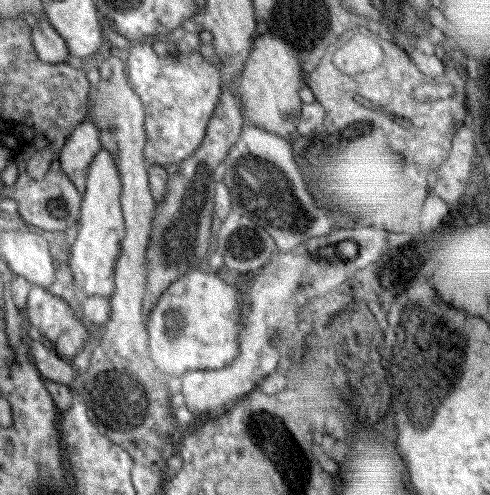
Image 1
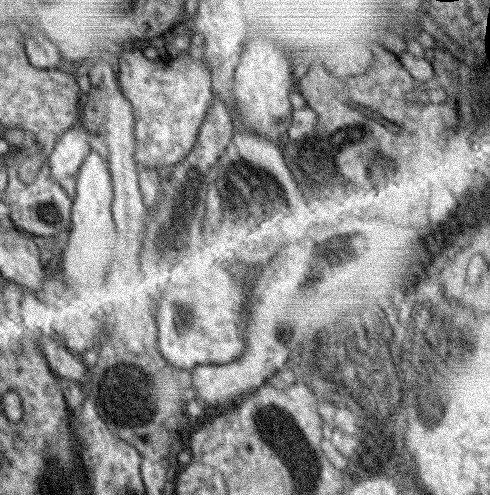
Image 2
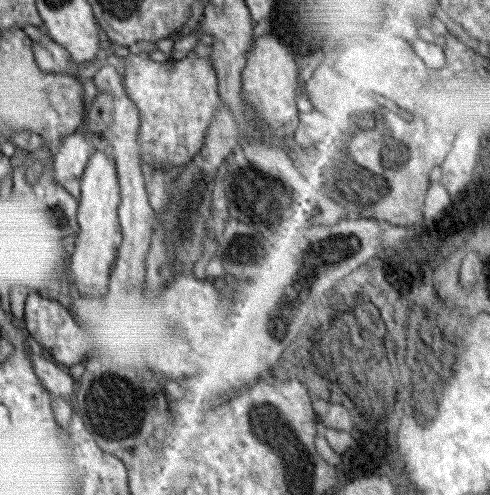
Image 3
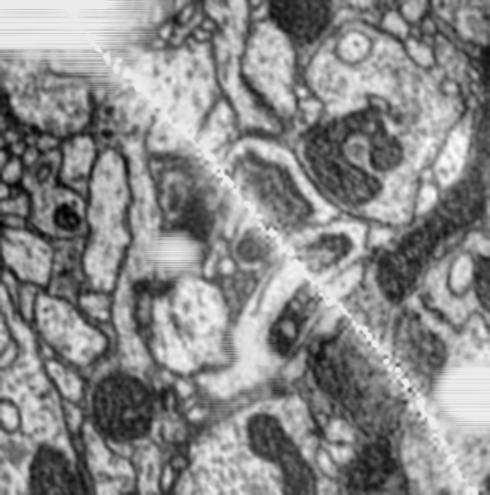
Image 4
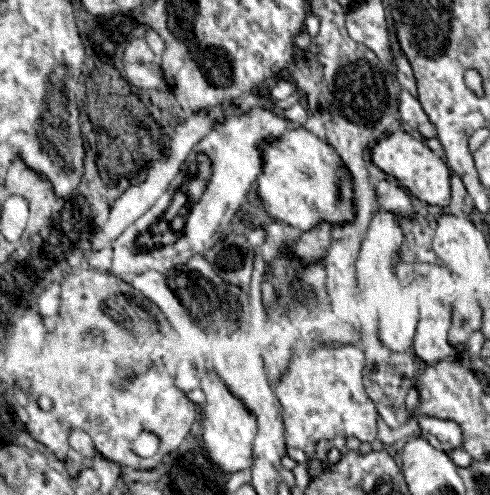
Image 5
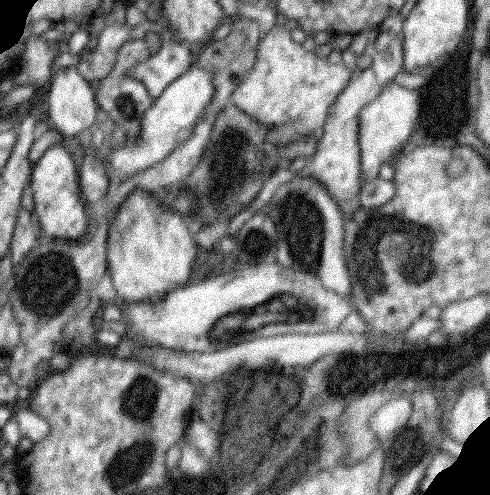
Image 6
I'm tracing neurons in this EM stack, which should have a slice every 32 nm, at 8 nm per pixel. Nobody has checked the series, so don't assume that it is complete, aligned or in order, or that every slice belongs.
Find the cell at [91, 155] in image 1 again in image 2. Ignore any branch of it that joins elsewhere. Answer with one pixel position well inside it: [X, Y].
[69, 153]

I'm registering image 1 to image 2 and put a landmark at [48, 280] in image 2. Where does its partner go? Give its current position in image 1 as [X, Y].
[57, 274]

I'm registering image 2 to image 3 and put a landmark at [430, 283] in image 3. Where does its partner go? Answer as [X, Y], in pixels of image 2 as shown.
[436, 285]

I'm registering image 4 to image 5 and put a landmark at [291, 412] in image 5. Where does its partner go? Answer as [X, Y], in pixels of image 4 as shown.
[208, 74]

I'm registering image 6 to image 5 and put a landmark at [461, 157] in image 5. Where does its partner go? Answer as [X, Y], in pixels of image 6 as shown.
[14, 171]

